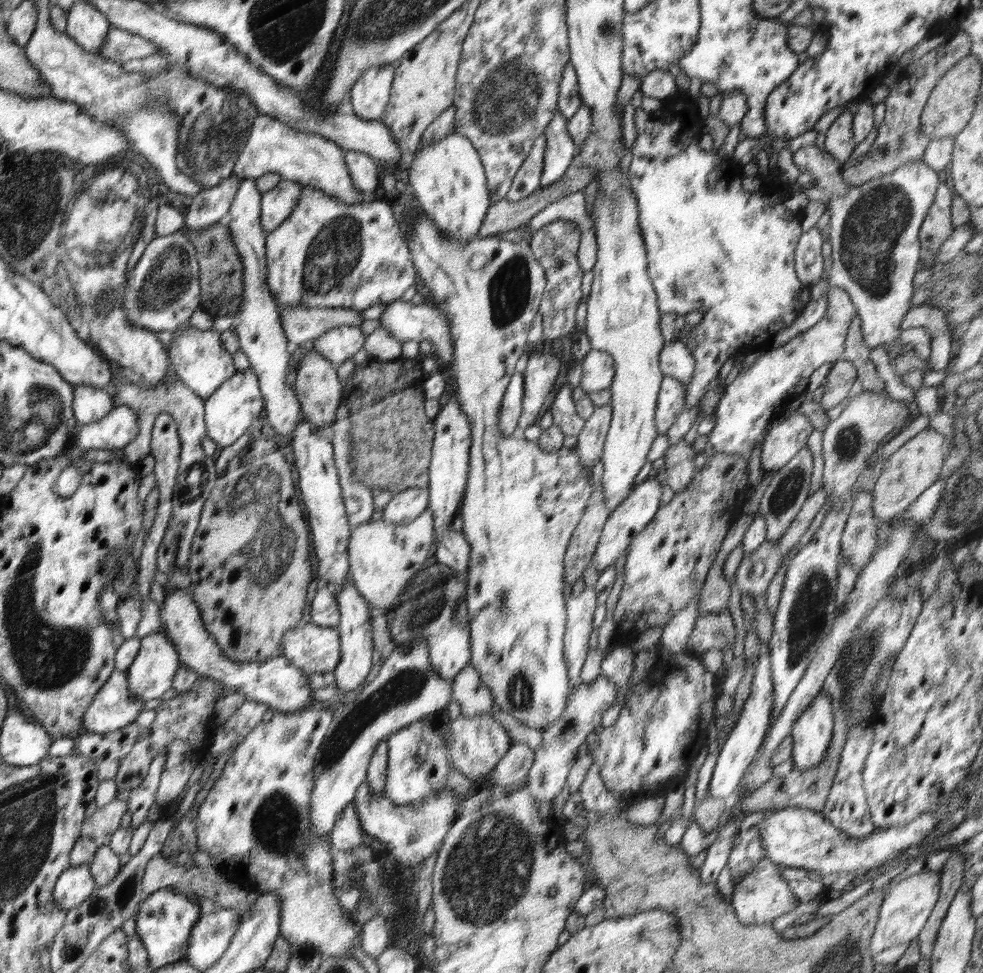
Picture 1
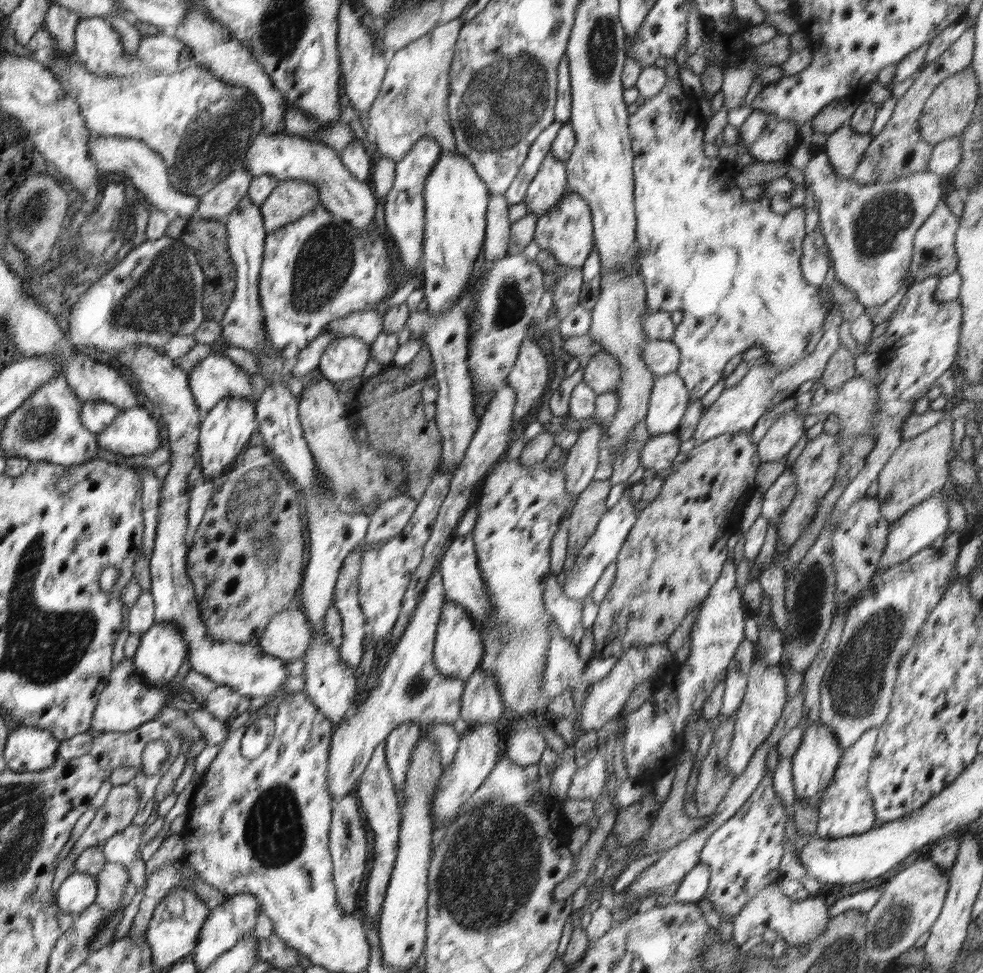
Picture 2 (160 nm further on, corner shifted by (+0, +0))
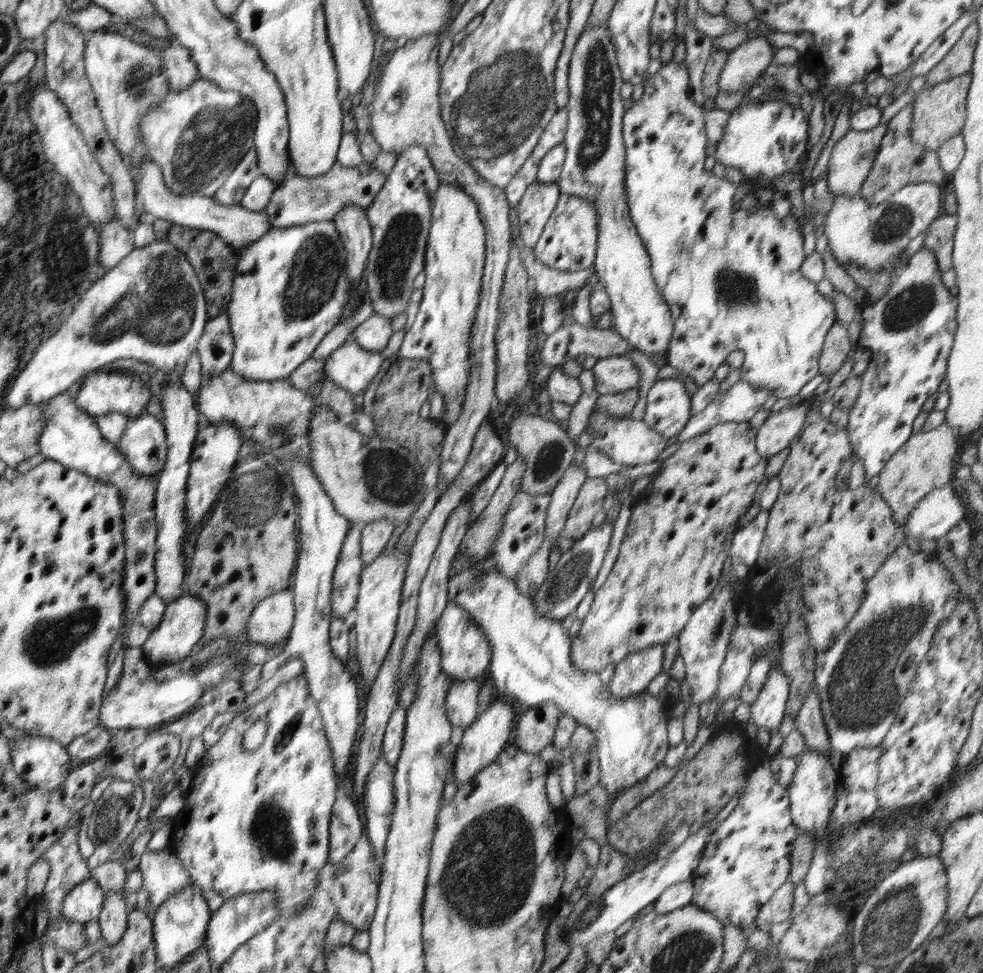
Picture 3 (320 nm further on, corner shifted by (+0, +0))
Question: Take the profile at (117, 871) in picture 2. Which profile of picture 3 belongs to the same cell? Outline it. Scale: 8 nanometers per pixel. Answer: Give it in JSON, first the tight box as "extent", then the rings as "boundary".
{"extent":[99,869,143,947],"boundary":[[[134,869],[127,875],[121,890],[108,890],[103,910],[99,914],[99,926],[107,947],[115,946],[122,939],[127,928],[129,910],[133,908],[132,898],[143,886],[140,869]]]}

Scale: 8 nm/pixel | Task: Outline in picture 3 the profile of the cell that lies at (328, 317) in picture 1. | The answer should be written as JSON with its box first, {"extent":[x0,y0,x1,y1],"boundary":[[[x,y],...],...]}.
{"extent":[351,314,392,353],"boundary":[[[373,314],[355,328],[351,339],[355,340],[364,350],[378,353],[386,348],[392,335],[391,319]]]}

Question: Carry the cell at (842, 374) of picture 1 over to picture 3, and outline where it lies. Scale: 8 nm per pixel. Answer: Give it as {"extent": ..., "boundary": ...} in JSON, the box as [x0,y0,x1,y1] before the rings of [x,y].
{"extent":[819,320,854,379],"boundary":[[[836,320],[828,329],[823,342],[819,358],[819,374],[826,374],[828,375],[827,379],[830,379],[830,376],[844,364],[848,352],[854,348],[853,338],[848,336],[847,327],[840,320]]]}

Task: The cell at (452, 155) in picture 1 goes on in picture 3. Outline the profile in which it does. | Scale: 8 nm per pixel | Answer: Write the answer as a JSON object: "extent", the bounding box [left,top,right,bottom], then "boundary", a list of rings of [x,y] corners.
{"extent":[396,182,486,427],"boundary":[[[440,182],[436,194],[433,194],[431,206],[431,227],[426,244],[424,274],[426,280],[422,288],[422,301],[411,328],[406,331],[401,347],[396,354],[400,359],[426,359],[432,369],[433,390],[440,392],[444,400],[445,414],[442,424],[448,427],[455,424],[460,416],[468,379],[470,378],[471,362],[469,344],[476,309],[480,300],[481,280],[486,259],[486,229],[479,215],[478,206],[469,194],[455,184]]]}

